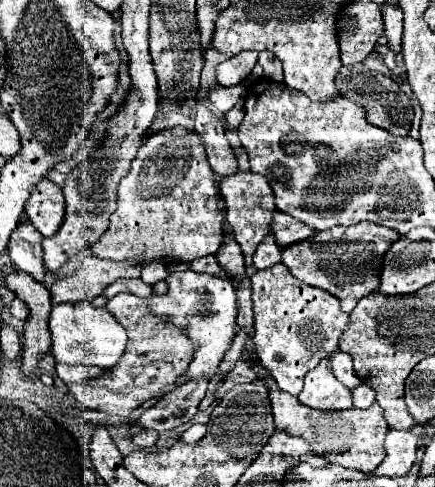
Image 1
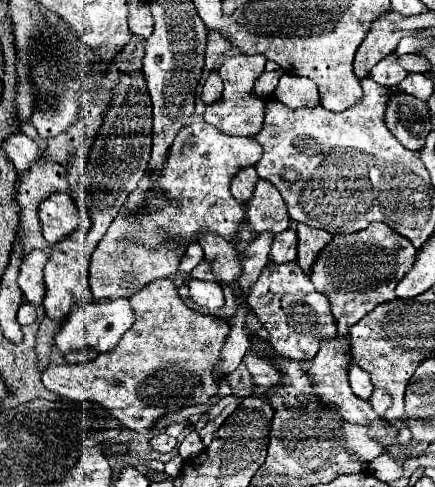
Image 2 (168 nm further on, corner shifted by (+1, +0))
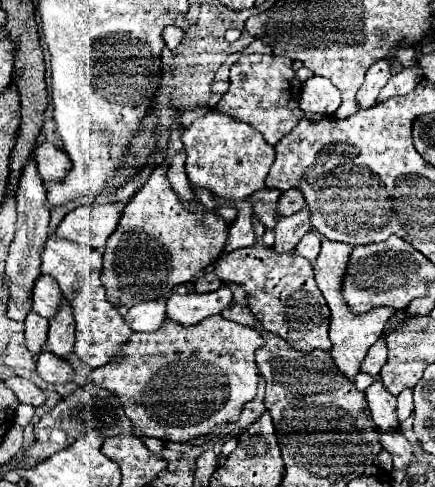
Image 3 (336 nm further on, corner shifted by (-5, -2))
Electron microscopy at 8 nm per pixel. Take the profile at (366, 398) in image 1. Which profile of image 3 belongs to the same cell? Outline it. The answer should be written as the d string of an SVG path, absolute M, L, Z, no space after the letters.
M412 389L408 391L402 391L398 397L396 397L396 417L400 421L404 421L406 417L410 417L414 405L412 405Z

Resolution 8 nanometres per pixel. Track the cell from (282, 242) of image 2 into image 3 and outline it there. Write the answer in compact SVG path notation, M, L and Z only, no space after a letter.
M308 231L308 235L304 235L304 239L300 239L300 243L294 247L294 253L308 259L308 261L314 261L320 253L320 241L322 241L322 235L318 231Z

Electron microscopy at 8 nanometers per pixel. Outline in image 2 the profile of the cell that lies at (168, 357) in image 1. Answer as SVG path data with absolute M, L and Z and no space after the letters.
M170 279L152 281L130 299L130 305L136 321L112 351L82 365L48 365L42 371L42 383L60 397L100 403L124 427L148 433L164 415L180 407L208 403L218 393L220 375L216 375L214 365L230 325L188 309Z

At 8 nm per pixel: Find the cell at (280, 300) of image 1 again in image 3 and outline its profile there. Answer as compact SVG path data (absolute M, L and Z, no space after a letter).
M256 243L252 247L236 249L232 253L222 255L216 261L214 273L220 281L240 283L248 293L252 313L262 321L266 329L280 335L296 351L328 351L332 347L328 339L330 309L314 281L312 263L308 259L298 257L294 253L278 255L270 247Z

